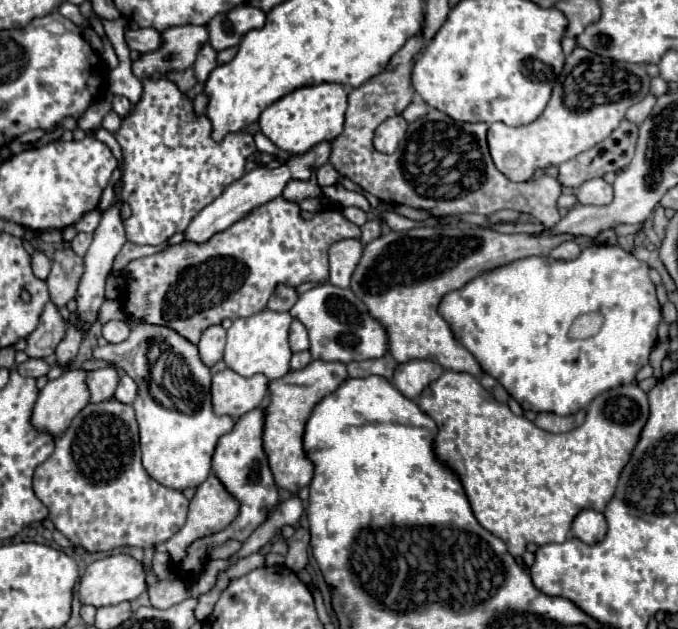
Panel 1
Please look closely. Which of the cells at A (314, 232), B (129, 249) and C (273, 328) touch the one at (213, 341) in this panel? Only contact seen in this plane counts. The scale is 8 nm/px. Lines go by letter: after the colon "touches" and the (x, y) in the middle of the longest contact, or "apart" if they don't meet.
A: touches (206, 329)
B: apart
C: touches (225, 344)

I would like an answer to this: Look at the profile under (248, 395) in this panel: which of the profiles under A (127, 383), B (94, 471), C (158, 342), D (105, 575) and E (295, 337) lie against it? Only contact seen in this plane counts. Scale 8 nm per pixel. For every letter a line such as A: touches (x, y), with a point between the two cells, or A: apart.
A: apart
B: apart
C: touches (212, 405)
D: apart
E: apart

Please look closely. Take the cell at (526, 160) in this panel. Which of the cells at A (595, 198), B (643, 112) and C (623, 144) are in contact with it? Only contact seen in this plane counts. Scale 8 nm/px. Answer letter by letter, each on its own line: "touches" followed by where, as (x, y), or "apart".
A: apart
B: touches (635, 104)
C: touches (594, 145)

